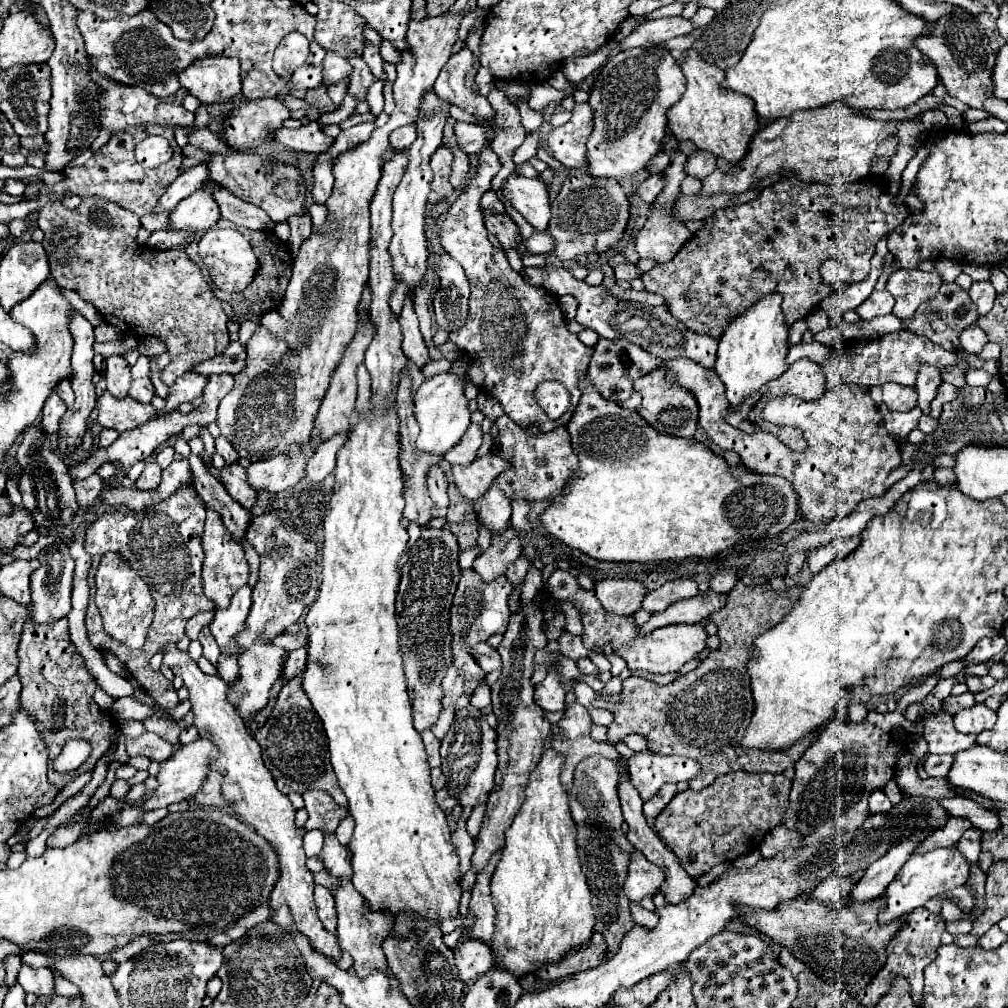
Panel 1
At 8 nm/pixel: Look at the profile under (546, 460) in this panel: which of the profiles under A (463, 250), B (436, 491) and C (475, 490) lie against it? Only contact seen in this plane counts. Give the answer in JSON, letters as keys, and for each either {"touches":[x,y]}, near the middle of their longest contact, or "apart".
{"A":{"touches":[513,421]},"B":"apart","C":{"touches":[505,460]}}

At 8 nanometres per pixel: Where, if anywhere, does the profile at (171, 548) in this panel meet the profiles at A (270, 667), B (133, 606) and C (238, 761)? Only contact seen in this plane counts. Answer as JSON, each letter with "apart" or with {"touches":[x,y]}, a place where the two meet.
{"A":"apart","B":{"touches":[143,580]},"C":{"touches":[166,643]}}

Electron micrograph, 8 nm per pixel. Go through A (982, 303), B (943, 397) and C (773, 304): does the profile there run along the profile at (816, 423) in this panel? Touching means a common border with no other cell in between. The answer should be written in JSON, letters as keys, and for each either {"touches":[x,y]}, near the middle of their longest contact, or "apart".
{"A":"apart","B":"apart","C":{"touches":[724,386]}}

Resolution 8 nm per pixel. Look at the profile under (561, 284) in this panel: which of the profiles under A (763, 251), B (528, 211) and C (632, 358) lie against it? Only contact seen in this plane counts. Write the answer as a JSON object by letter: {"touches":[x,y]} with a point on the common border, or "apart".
{"A":{"touches":[687,326]},"B":"apart","C":{"touches":[636,345]}}

